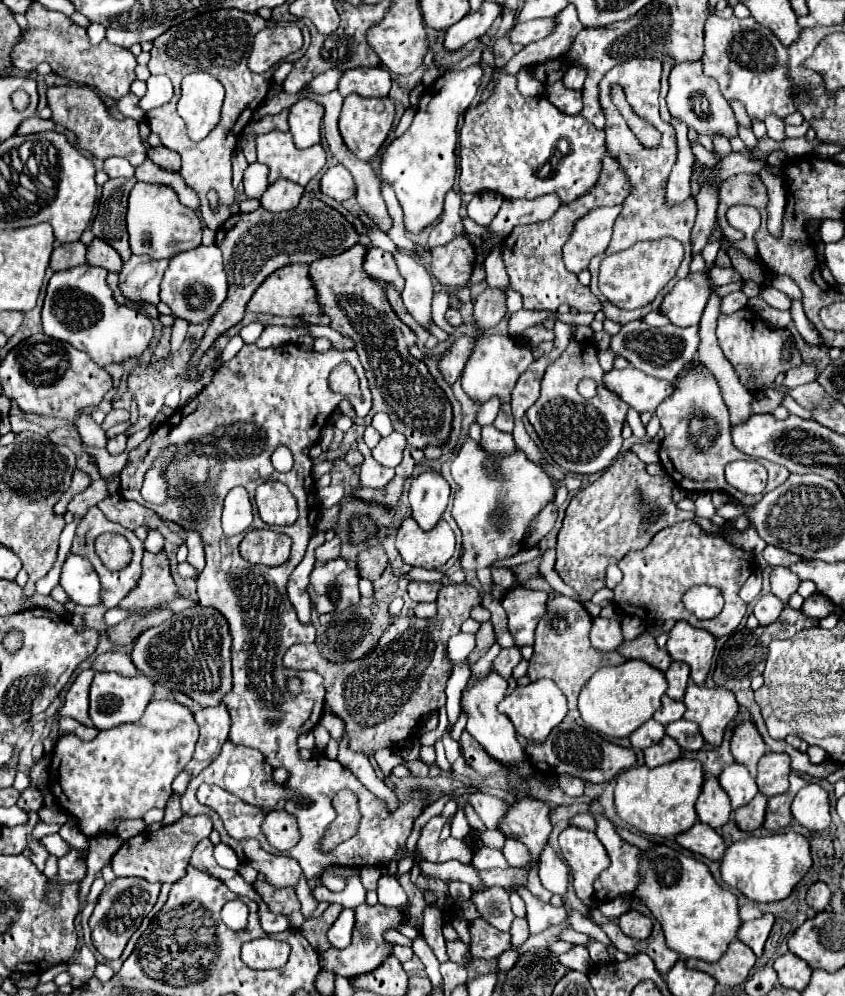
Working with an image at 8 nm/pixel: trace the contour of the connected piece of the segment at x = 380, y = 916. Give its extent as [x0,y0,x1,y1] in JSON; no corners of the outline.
[319,904,407,978]

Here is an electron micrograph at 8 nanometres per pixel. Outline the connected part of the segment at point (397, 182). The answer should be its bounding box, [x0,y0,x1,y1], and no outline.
[379,64,483,232]

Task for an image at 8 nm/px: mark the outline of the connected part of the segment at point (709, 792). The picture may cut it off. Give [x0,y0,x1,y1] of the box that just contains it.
[697,778,731,828]

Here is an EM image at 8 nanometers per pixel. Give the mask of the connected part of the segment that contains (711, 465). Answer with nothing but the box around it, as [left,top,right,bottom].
[661,362,765,504]

